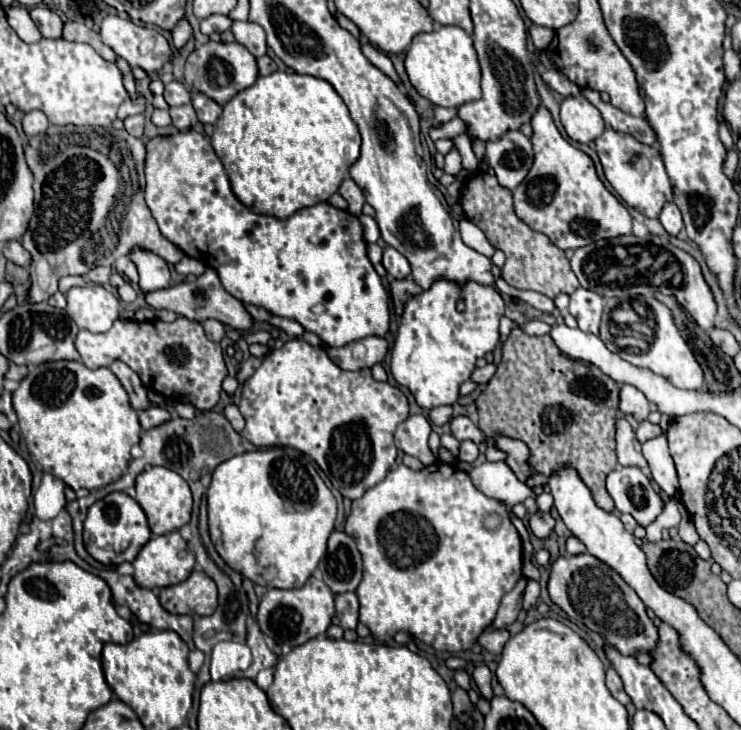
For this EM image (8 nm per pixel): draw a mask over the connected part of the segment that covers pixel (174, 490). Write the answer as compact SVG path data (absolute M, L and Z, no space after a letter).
M146 467L136 477L136 501L144 509L152 533L172 533L190 521L192 493L188 483L168 467Z

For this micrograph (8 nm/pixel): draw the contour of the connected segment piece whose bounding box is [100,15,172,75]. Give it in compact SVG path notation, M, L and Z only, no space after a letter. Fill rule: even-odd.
M104 17L100 35L118 57L126 59L130 67L142 67L148 75L156 75L164 63L172 61L168 41L158 31L134 25L130 19Z

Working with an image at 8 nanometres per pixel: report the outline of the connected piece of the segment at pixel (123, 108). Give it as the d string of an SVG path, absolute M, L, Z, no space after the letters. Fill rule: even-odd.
M138 93L136 99L130 99L130 97L128 97L128 99L120 105L120 109L118 109L118 119L126 119L126 117L130 117L130 115L144 113L144 109L146 109L146 99Z

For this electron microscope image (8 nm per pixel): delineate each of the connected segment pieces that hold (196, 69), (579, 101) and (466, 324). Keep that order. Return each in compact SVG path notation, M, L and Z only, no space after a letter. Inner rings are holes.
M208 41L202 47L194 49L186 59L184 71L186 83L192 85L196 91L208 95L218 105L226 105L238 91L254 85L258 79L258 67L254 55L240 43L222 43L222 41Z
M566 97L560 105L560 121L570 139L578 143L592 143L604 133L604 119L600 111L586 97Z
M434 281L434 285L424 291L418 297L412 297L402 313L400 329L392 347L392 361L390 371L392 377L402 385L408 387L414 395L416 403L422 409L434 409L440 405L454 405L460 397L458 389L460 385L470 379L472 371L476 369L476 359L484 357L486 353L492 353L498 343L498 321L504 315L504 301L498 295L494 287L484 287L474 281L468 281L466 285L454 285L452 281ZM464 299L466 311L458 313L456 301Z

